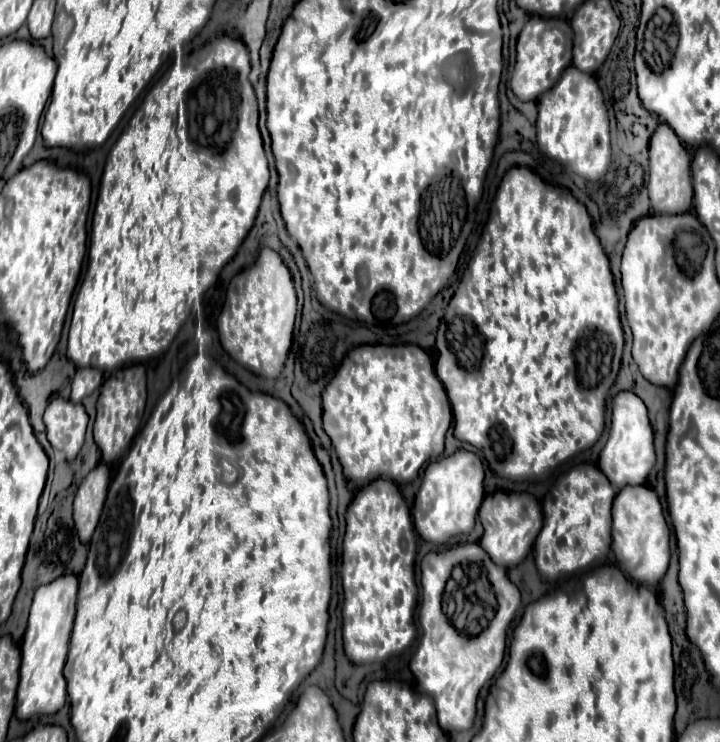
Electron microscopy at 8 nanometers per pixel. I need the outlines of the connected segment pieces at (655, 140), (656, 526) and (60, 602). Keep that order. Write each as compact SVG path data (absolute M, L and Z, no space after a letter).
M658 122L650 138L650 172L648 172L648 192L652 210L662 210L662 214L676 214L678 210L690 210L692 206L692 176L690 176L690 152L678 138L678 134L666 124Z
M624 486L612 502L612 552L618 566L638 584L656 586L670 560L668 524L662 514L658 494L648 486Z
M64 574L34 592L34 602L30 606L28 626L22 638L22 666L20 682L16 692L16 716L28 720L36 714L54 714L66 702L66 680L62 668L66 664L68 640L74 622L78 578L74 574Z

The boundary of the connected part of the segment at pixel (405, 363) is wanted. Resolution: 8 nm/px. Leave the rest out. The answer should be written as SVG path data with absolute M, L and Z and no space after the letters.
M360 344L346 354L342 366L322 392L324 430L332 440L344 476L356 486L374 478L388 478L396 484L412 482L430 456L444 452L444 434L452 422L452 410L442 382L434 372L432 358L416 344Z

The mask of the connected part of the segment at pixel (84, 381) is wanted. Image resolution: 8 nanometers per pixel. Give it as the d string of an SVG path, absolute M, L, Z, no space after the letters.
M78 368L74 378L72 378L72 392L70 392L70 400L72 402L80 402L84 396L92 394L104 380L104 374L100 370L94 368Z

